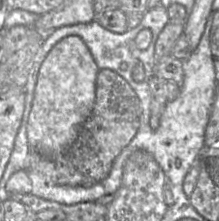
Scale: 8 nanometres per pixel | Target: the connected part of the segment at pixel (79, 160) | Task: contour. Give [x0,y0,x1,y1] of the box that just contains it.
[27,69,141,187]

